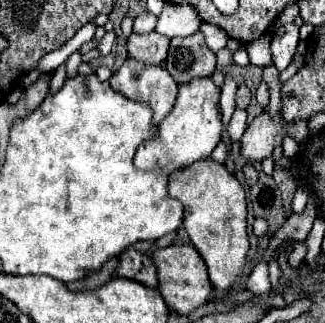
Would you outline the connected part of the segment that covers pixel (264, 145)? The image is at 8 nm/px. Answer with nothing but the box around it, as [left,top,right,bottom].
[241,114,309,162]

